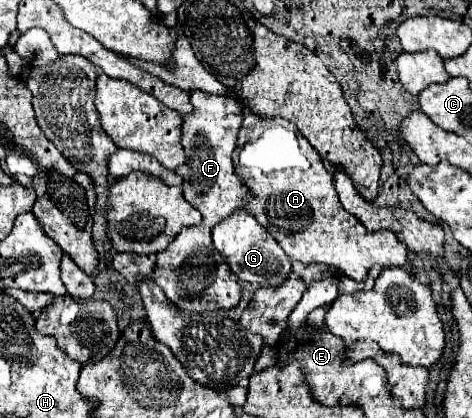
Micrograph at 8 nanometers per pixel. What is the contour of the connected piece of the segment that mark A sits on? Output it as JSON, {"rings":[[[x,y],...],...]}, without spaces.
{"rings":[[[297,138],[297,156],[293,156],[293,166],[269,166],[269,180],[267,180],[267,166],[259,178],[245,174],[247,170],[239,166],[235,154],[235,170],[243,178],[245,186],[251,188],[255,198],[245,204],[245,210],[255,216],[255,220],[269,228],[273,238],[279,246],[289,254],[291,260],[299,260],[303,264],[325,264],[335,268],[339,274],[365,280],[373,264],[389,266],[405,266],[407,262],[407,246],[399,242],[395,232],[379,230],[369,232],[353,214],[349,214],[335,192],[333,172],[327,170],[323,158],[317,150],[307,144],[307,140]]]}

